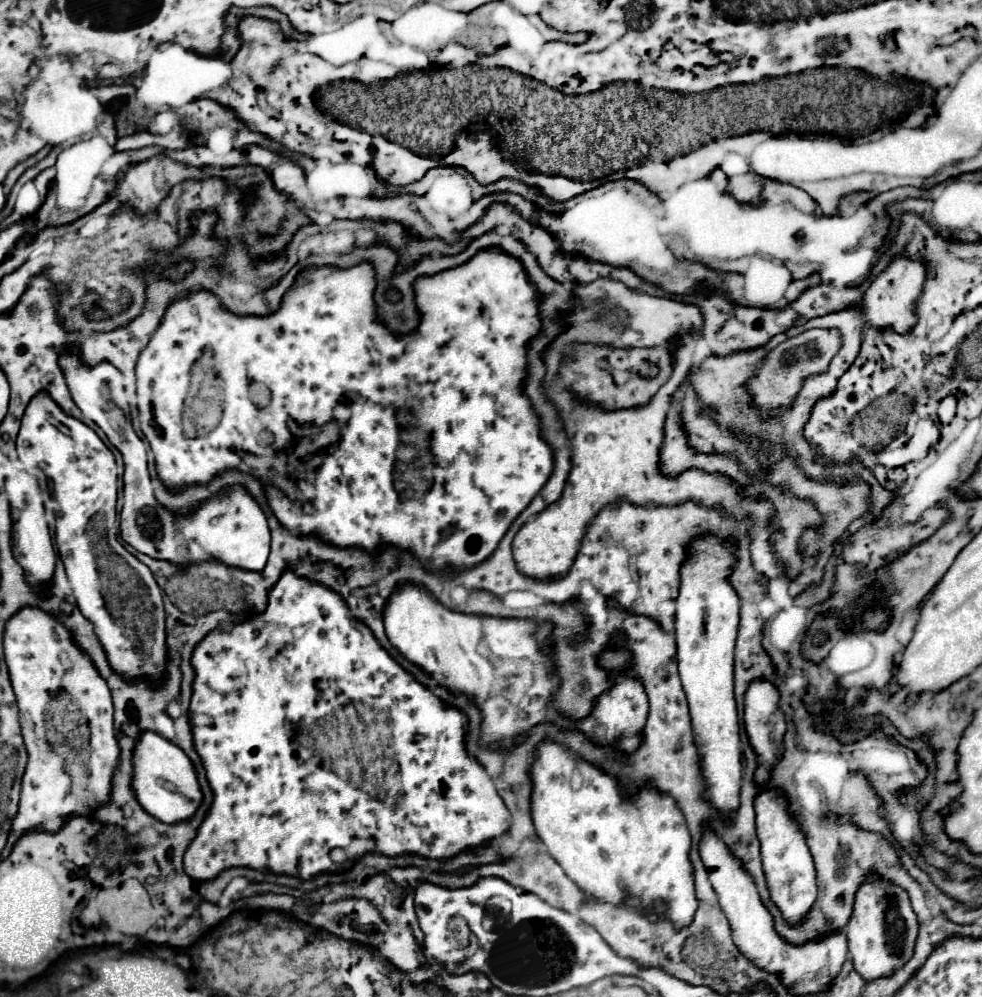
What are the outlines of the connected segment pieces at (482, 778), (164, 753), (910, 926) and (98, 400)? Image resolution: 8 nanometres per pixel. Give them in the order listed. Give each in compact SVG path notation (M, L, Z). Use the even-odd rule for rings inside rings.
M285 569L267 593L265 613L249 617L231 629L209 631L195 645L191 665L195 671L189 703L193 745L203 761L207 783L213 791L213 803L183 857L185 873L191 879L209 881L229 867L251 867L311 879L321 871L337 871L337 863L329 857L331 849L339 847L349 851L347 863L359 859L367 849L367 845L361 843L365 839L371 839L369 851L389 857L417 853L445 859L463 849L475 849L509 829L511 815L497 795L493 779L485 773L485 767L467 753L467 715L457 707L445 705L405 671L391 653L381 647L377 637L369 633L369 625L351 615L347 603L343 603L333 589L325 589L325 585L317 585L317 581L297 577L293 569ZM349 701L365 701L373 709L385 711L393 721L395 767L391 767L389 775L381 777L381 781L369 775L367 769L361 785L359 773L351 777L341 769L329 773L315 761L313 769L305 769L309 767L305 765L305 751L293 745L289 721L315 719L313 723L317 723Z
M145 731L133 747L133 793L137 803L155 819L163 823L177 823L189 819L201 803L201 789L189 757L159 733Z
M877 873L867 875L859 885L853 903L853 915L847 923L849 957L865 981L891 975L913 955L913 945L917 939L917 915L909 905L909 895L899 885L877 877Z
M65 347L61 353L61 369L65 373L71 397L75 405L83 411L85 417L93 419L109 437L109 441L123 453L125 461L125 503L121 511L121 537L137 551L155 557L167 559L171 563L199 563L209 557L219 559L227 565L261 571L265 567L269 555L269 527L265 513L259 503L247 493L243 485L231 485L217 495L199 503L191 513L177 515L175 511L163 507L151 487L149 469L147 469L147 453L149 445L137 437L131 425L127 397L123 389L123 373L109 365L109 361L101 361L101 365L85 365L77 351Z

